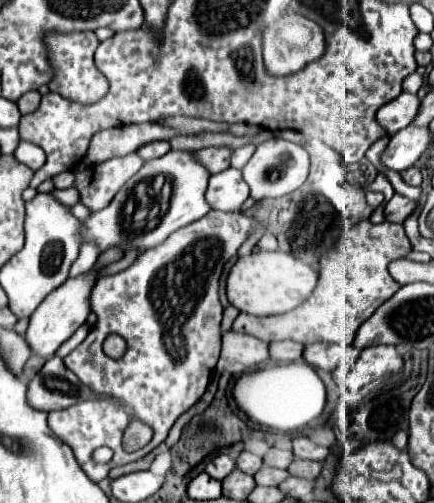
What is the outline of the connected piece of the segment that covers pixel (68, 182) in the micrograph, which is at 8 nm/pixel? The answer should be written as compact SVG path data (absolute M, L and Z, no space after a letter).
M67 171L67 173L59 173L55 179L55 189L69 189L75 183L75 173Z

